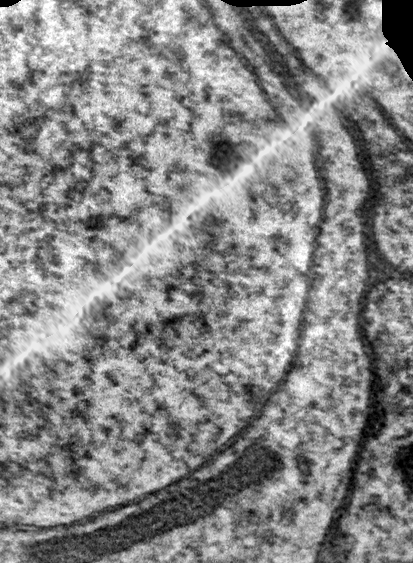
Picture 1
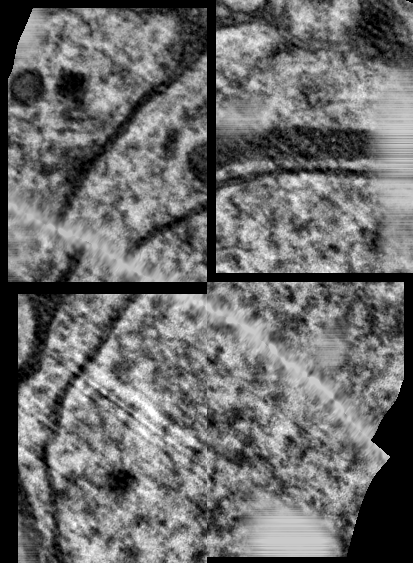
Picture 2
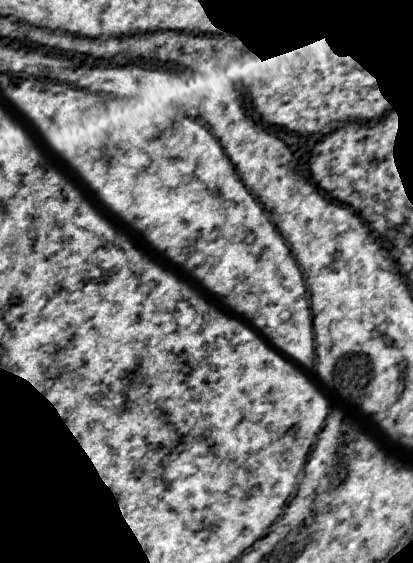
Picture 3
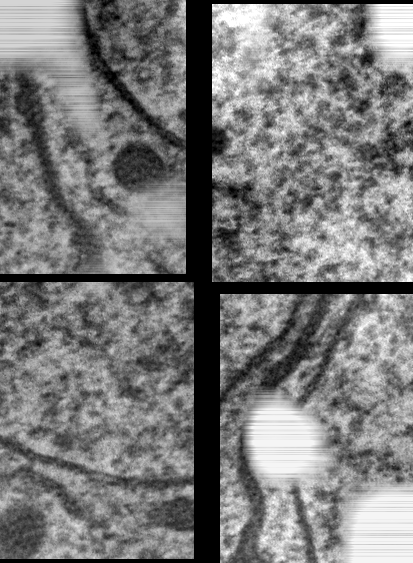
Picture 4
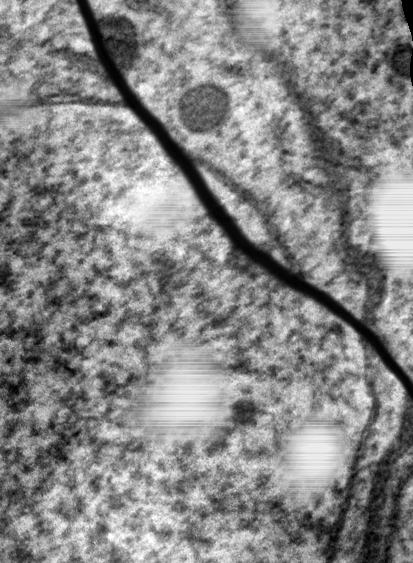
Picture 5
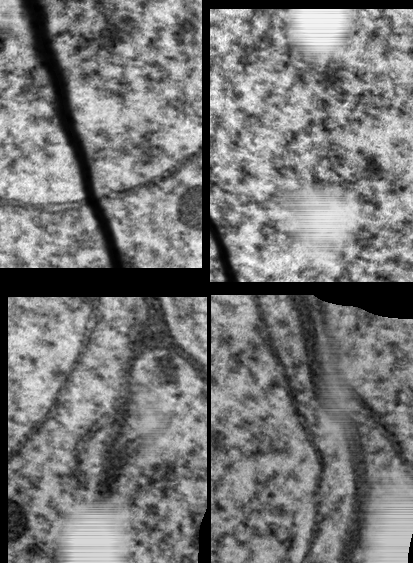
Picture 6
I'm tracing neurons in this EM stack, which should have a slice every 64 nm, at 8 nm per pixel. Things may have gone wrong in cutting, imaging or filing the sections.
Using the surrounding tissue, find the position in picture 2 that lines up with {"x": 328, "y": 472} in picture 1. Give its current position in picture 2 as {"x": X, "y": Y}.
{"x": 152, "y": 130}

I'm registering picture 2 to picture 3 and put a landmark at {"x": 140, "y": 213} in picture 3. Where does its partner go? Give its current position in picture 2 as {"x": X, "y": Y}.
{"x": 159, "y": 430}

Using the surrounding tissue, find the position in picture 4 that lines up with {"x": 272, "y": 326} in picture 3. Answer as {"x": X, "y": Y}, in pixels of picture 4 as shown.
{"x": 161, "y": 71}

